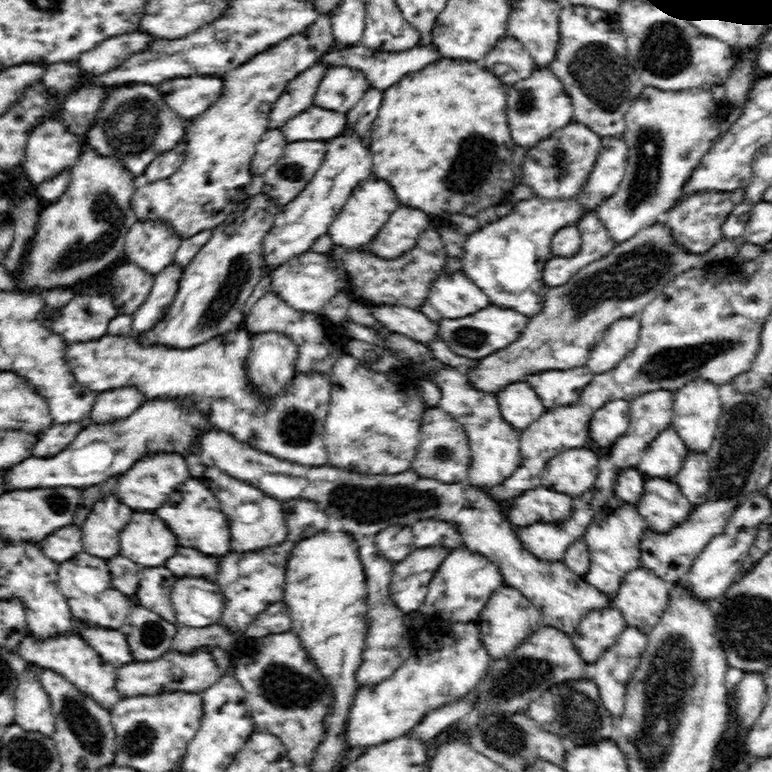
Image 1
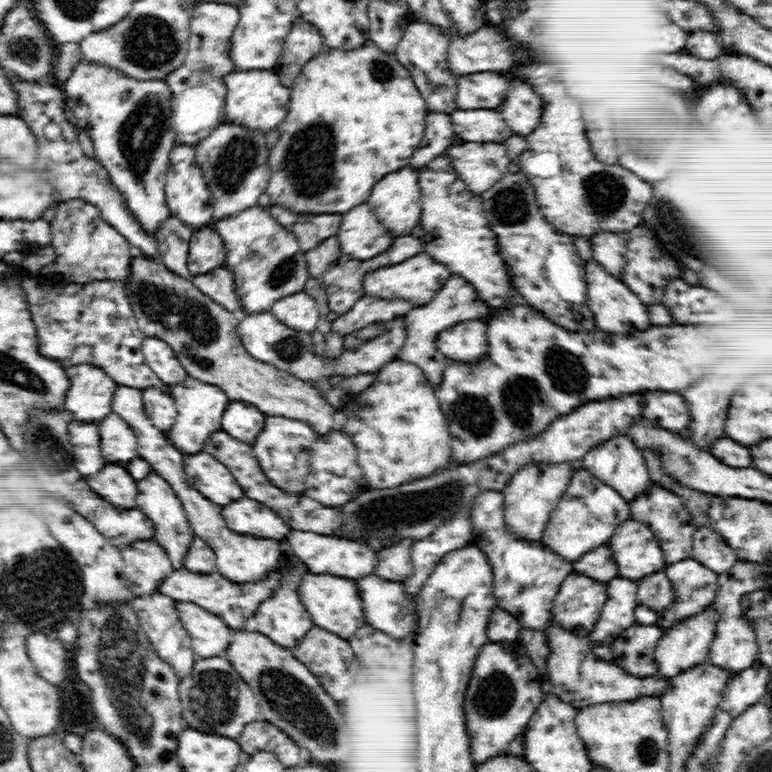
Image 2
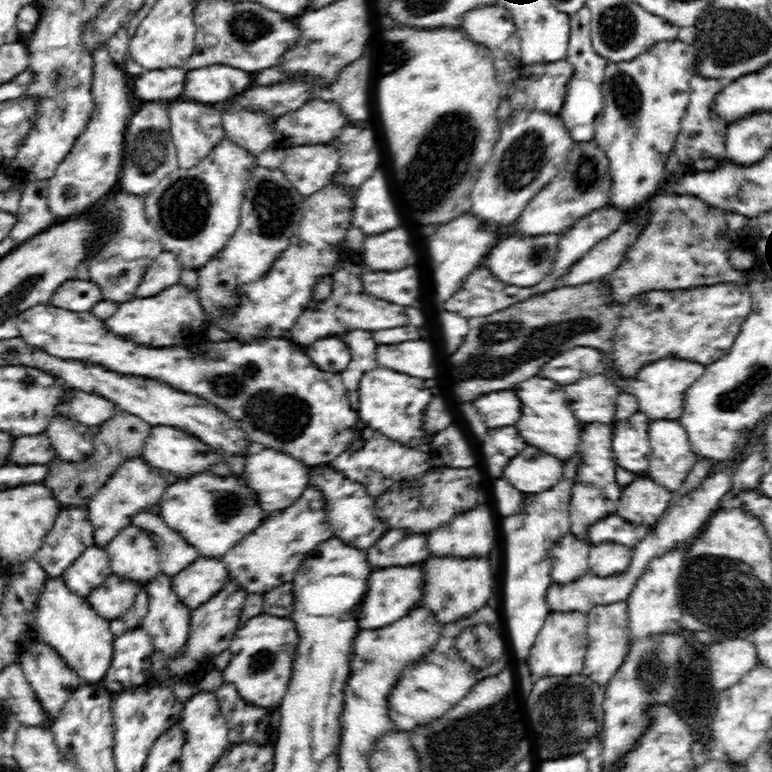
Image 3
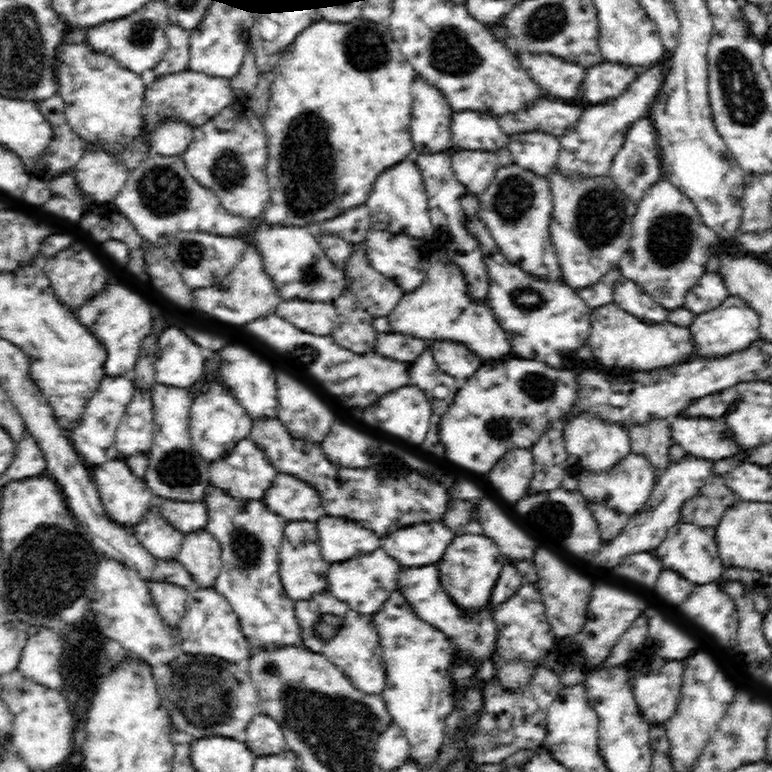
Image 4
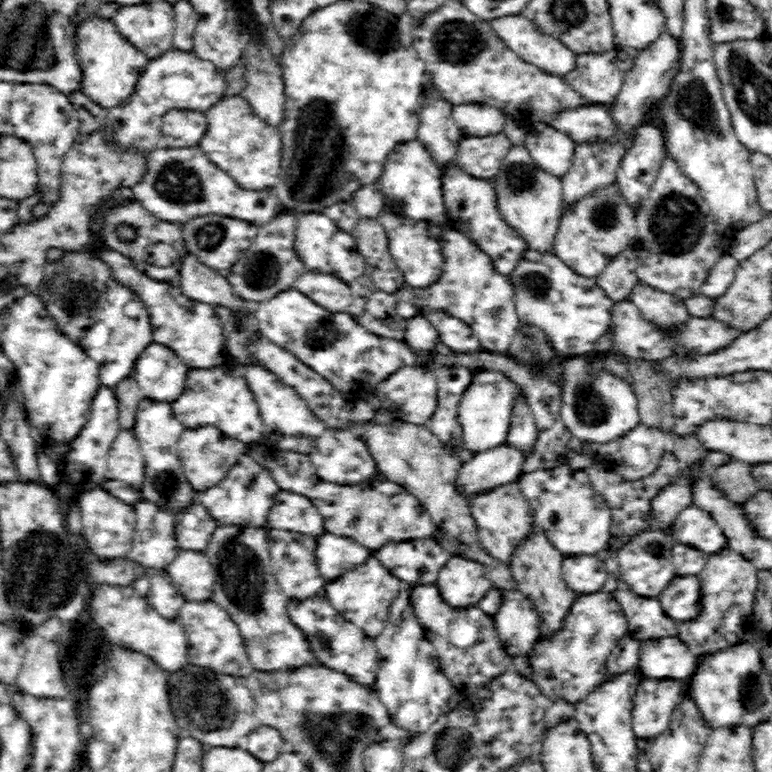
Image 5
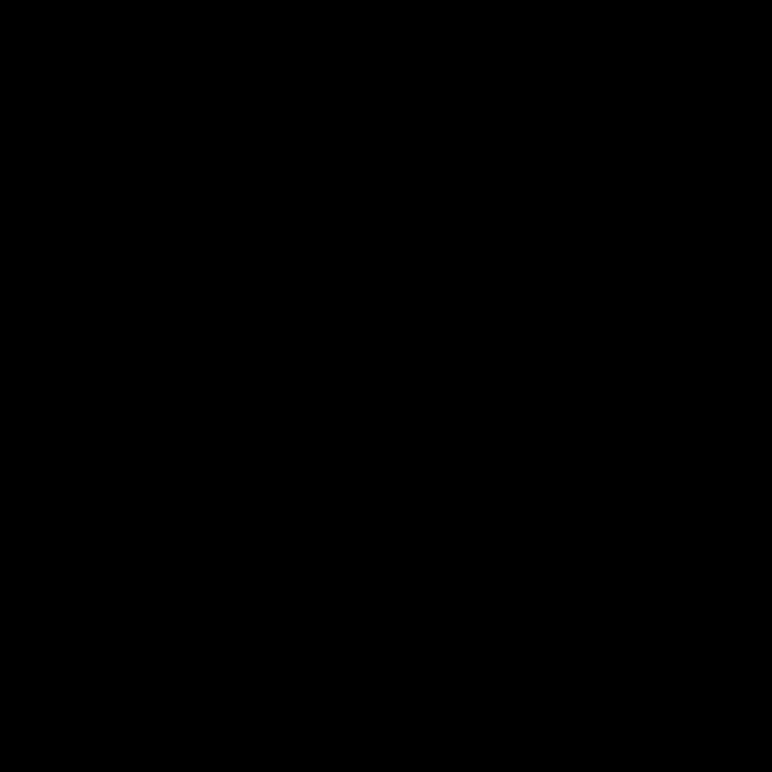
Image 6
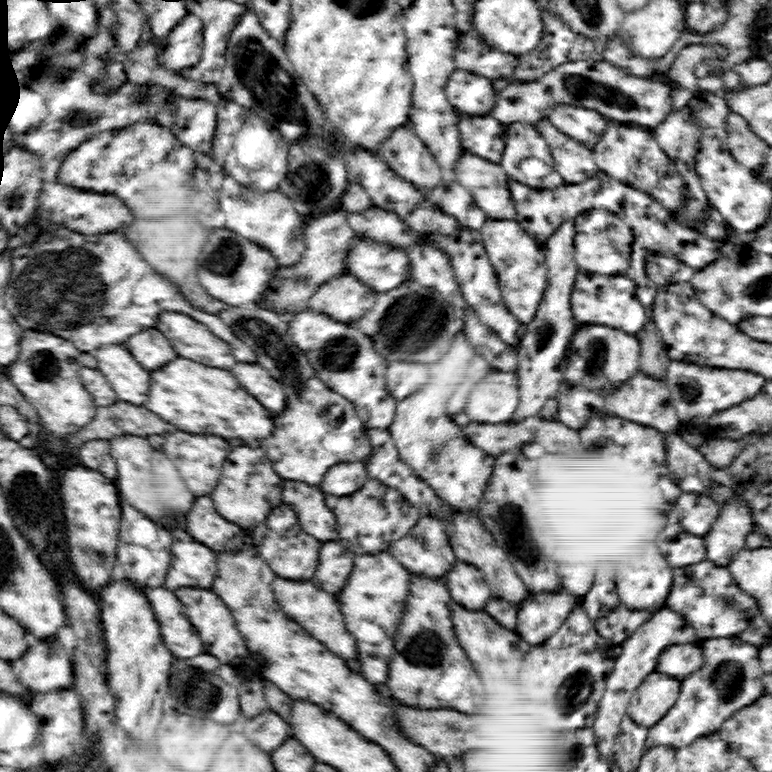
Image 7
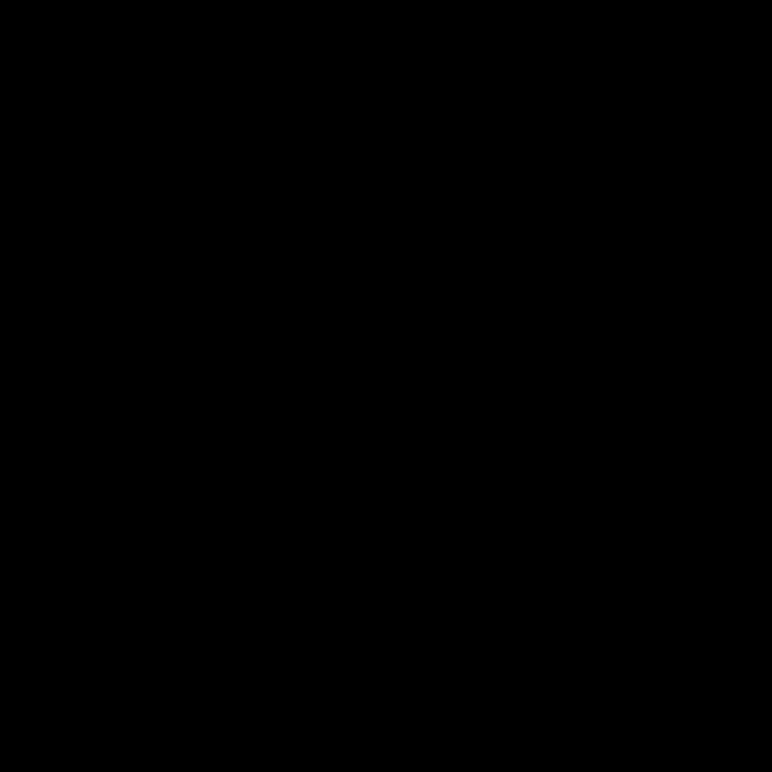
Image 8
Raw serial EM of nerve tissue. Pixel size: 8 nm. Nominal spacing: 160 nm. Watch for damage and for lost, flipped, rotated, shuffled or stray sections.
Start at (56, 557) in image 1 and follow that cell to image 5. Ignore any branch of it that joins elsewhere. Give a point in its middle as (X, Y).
(693, 527)

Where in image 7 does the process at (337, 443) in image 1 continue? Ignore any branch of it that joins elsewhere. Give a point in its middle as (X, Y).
(407, 379)

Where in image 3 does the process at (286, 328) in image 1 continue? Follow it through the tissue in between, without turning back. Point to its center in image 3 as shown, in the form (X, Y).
(361, 347)

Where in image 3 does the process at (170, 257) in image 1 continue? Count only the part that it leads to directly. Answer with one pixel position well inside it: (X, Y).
(164, 271)

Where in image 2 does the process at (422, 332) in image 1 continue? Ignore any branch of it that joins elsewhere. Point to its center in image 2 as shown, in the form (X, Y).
(365, 311)

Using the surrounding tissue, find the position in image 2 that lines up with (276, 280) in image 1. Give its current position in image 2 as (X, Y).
(462, 276)

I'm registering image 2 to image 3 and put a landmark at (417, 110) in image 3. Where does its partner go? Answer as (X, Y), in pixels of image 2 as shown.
(353, 108)

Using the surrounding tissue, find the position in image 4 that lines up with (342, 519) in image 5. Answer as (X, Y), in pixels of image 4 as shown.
(353, 502)

